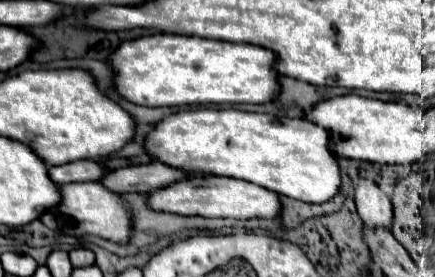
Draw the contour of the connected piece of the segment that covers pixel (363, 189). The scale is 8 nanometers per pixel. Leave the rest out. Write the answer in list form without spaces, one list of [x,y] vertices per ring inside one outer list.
[[[359,179],[355,187],[355,203],[361,221],[367,227],[385,227],[389,229],[393,223],[393,207],[389,197],[373,183]]]

